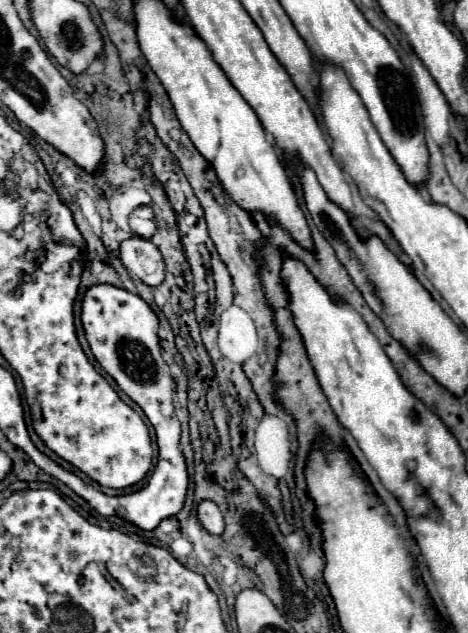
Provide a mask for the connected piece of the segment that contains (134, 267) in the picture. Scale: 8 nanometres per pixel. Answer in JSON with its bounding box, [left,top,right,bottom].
[120,237,164,285]

